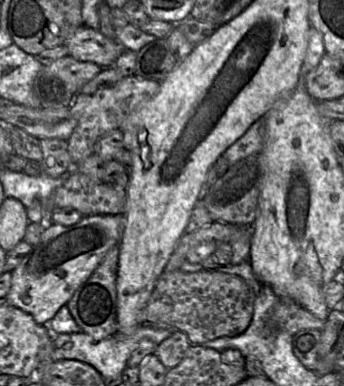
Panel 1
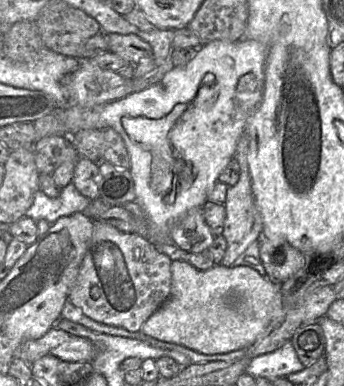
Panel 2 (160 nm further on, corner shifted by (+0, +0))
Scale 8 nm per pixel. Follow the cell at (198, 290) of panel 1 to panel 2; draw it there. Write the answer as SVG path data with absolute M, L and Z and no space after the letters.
M94 221L94 229L78 275L68 299L89 318L107 325L139 331L145 321L168 299L171 292L172 260L157 250L145 236L124 232L102 222Z

